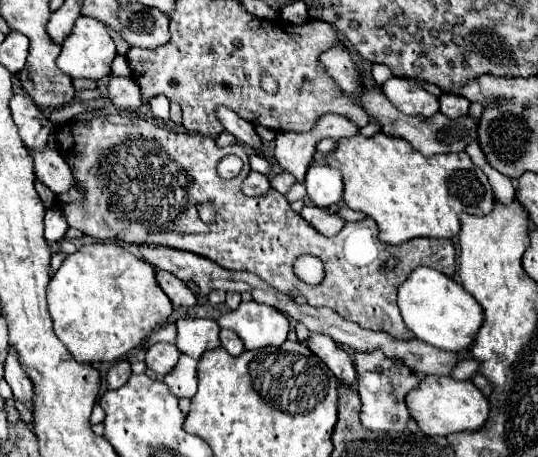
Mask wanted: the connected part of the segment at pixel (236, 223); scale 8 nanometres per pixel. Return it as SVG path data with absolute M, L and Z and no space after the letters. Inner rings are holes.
M107 115L95 117L89 123L73 121L57 131L57 139L61 149L65 149L59 133L67 135L67 151L71 151L71 169L75 175L75 185L83 185L85 193L79 193L75 187L71 193L63 193L57 197L57 205L67 215L69 227L75 227L95 239L109 239L109 241L125 241L125 243L159 243L171 245L175 249L193 251L203 255L217 265L233 271L249 271L259 275L277 291L291 295L291 297L305 297L313 307L329 307L339 313L347 321L355 321L371 331L383 331L399 341L413 339L413 333L405 327L399 307L397 307L397 289L399 285L411 275L413 269L419 265L437 269L445 275L455 273L455 247L449 239L435 241L435 239L411 239L403 245L383 245L379 241L379 228L375 220L366 217L358 222L346 222L343 229L333 235L325 237L317 229L313 229L299 213L289 207L289 201L275 189L269 189L267 195L261 199L251 199L241 193L241 181L249 174L251 168L249 156L245 149L237 143L231 147L217 147L211 137L203 135L189 135L189 133L175 133L163 127L157 127L145 119L129 119L121 115ZM225 155L237 155L243 161L241 173L233 179L221 179L215 171L217 163ZM199 203L215 203L217 219L207 225L199 219L197 205ZM299 255L315 255L325 263L325 279L321 285L311 287L301 283L293 273L293 261ZM397 257L399 263L393 269L385 269L385 263Z

